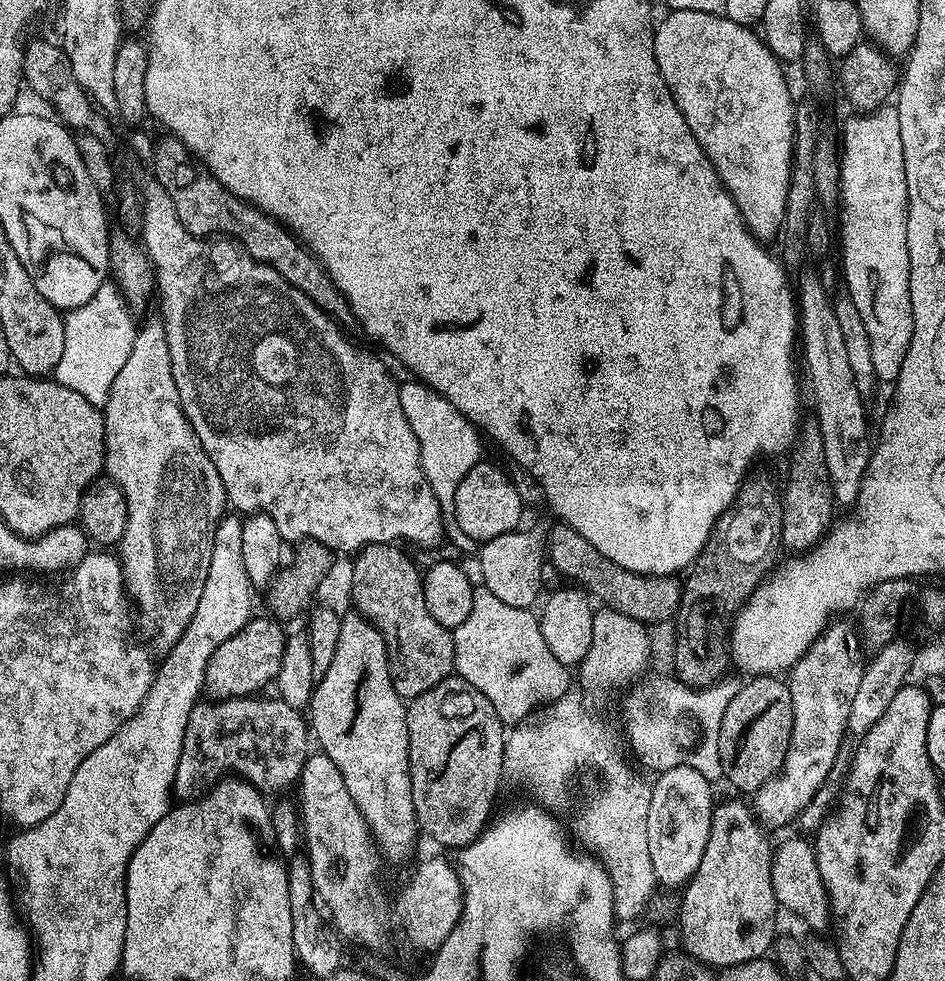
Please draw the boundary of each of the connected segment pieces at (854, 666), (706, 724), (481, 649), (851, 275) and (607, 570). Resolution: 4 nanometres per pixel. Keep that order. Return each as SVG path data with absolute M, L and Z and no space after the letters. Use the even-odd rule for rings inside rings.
M840 618L829 623L810 650L806 650L787 673L786 683L794 710L792 741L783 768L754 794L754 811L765 825L780 828L791 820L793 823L816 792L829 783L828 775L840 756L840 743L846 739L847 718L850 717L854 694L861 685L865 663L866 656L857 629Z
M669 671L645 673L623 693L622 734L633 757L647 771L659 774L686 766L711 780L721 774L721 726L731 699L743 681L732 674L702 689L691 688Z
M477 585L472 592L470 613L460 626L452 630L455 675L468 681L481 693L505 724L513 724L533 709L552 703L570 690L569 669L558 662L544 641L539 617L527 608L509 606L499 600L486 586Z
M885 106L875 108L872 112L852 114L844 124L844 153L838 156L838 163L838 207L840 206L838 244L844 247L842 280L862 316L863 325L866 326L877 381L895 382L902 370L902 358L906 358L906 350L910 350L912 337L910 254L906 250L908 179L896 107Z
M558 522L549 529L546 558L558 573L570 579L567 581L575 582L594 598L596 596L605 607L616 609L640 623L671 621L676 615L682 592L677 577L638 576L634 571L627 571L610 562L568 524Z

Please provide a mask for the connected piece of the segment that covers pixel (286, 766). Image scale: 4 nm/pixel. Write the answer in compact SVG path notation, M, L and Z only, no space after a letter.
M255 695L251 696L233 696L230 700L213 700L211 698L201 699L194 706L194 710L190 710L190 718L186 722L186 738L182 742L182 758L178 758L178 770L174 774L174 782L172 790L175 799L180 802L195 800L204 795L209 788L218 780L225 779L229 774L233 777L250 782L259 792L271 794L271 792L284 792L287 788L295 789L297 787L300 775L302 774L302 766L308 761L310 749L308 749L308 740L310 744L310 724L306 719L305 713L299 708L290 706L286 702L282 702L278 698L272 700L256 700Z

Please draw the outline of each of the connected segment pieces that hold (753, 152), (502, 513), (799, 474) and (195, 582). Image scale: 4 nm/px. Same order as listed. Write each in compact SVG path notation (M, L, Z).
M678 9L669 11L667 14L669 16L661 24L659 21L654 28L654 58L658 62L658 70L678 106L678 110L682 110L682 118L686 118L686 126L690 126L690 134L694 134L694 138L698 138L698 146L702 146L702 150L706 154L706 158L710 158L718 178L734 198L734 202L744 219L744 225L748 227L749 232L761 242L768 242L771 236L779 237L782 232L784 211L786 210L786 194L788 193L790 174L792 173L792 143L796 133L797 110L797 105L792 104L792 92L788 89L788 80L784 77L785 65L776 59L768 45L757 33L755 36L752 33L755 31L747 24L734 22L723 14L699 13L698 10Z
M481 462L476 464L454 493L452 516L462 526L470 538L485 542L507 532L514 532L521 527L520 515L526 511L526 505L520 499L518 490L512 484L511 475L503 472L496 464Z
M815 418L801 423L800 435L787 457L788 481L782 488L782 515L780 517L779 543L789 548L789 553L804 554L819 544L824 533L832 526L834 501L830 470L826 470L826 450L822 446L822 430Z
M163 319L148 320L141 323L136 330L134 346L130 346L130 358L118 370L118 378L114 378L114 386L110 386L108 401L102 409L104 413L104 466L107 479L112 480L122 490L128 507L128 517L124 533L120 535L118 545L118 559L124 567L124 586L130 597L131 603L140 607L140 620L156 632L156 644L161 648L161 653L168 653L182 638L186 626L190 626L190 618L194 618L194 610L198 610L198 598L202 598L202 586L206 586L206 570L210 570L210 554L214 554L214 534L220 525L220 519L226 514L226 497L224 483L202 442L198 442L198 434L194 434L194 426L186 418L182 410L182 402L178 398L178 386L174 386L174 370L170 366L170 342L168 341Z

